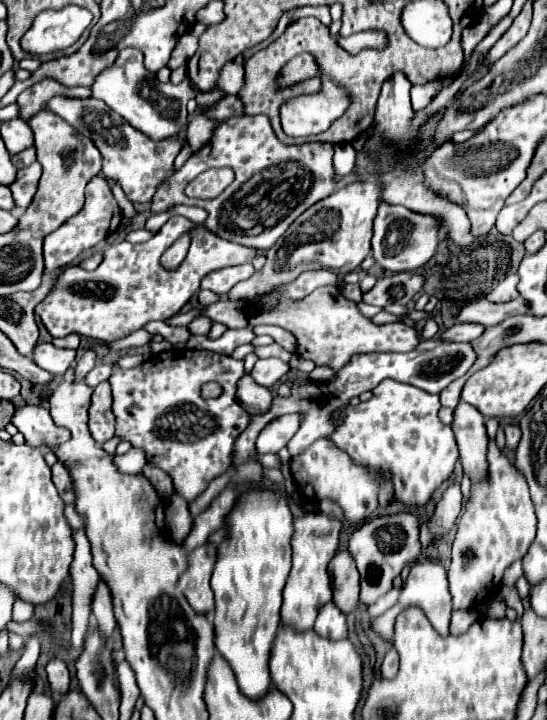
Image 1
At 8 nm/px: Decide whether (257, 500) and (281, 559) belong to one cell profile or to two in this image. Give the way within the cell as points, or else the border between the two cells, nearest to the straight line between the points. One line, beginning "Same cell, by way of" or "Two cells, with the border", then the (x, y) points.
Same cell, by way of (266, 543)

